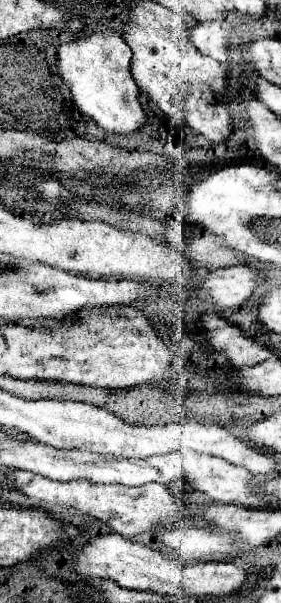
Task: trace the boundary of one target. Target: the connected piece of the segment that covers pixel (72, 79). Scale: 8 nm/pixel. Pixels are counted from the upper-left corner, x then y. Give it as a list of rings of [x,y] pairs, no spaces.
[[[101,26],[91,34],[79,34],[69,42],[61,42],[57,48],[57,66],[61,80],[69,86],[73,100],[83,114],[89,114],[103,130],[127,134],[145,122],[145,114],[139,104],[139,88],[129,74],[131,48],[121,34],[109,26]]]

